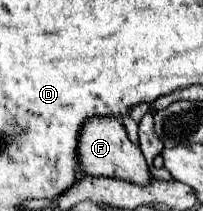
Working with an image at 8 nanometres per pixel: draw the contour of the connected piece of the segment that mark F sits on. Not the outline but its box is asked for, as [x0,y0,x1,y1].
[78,116,150,182]

